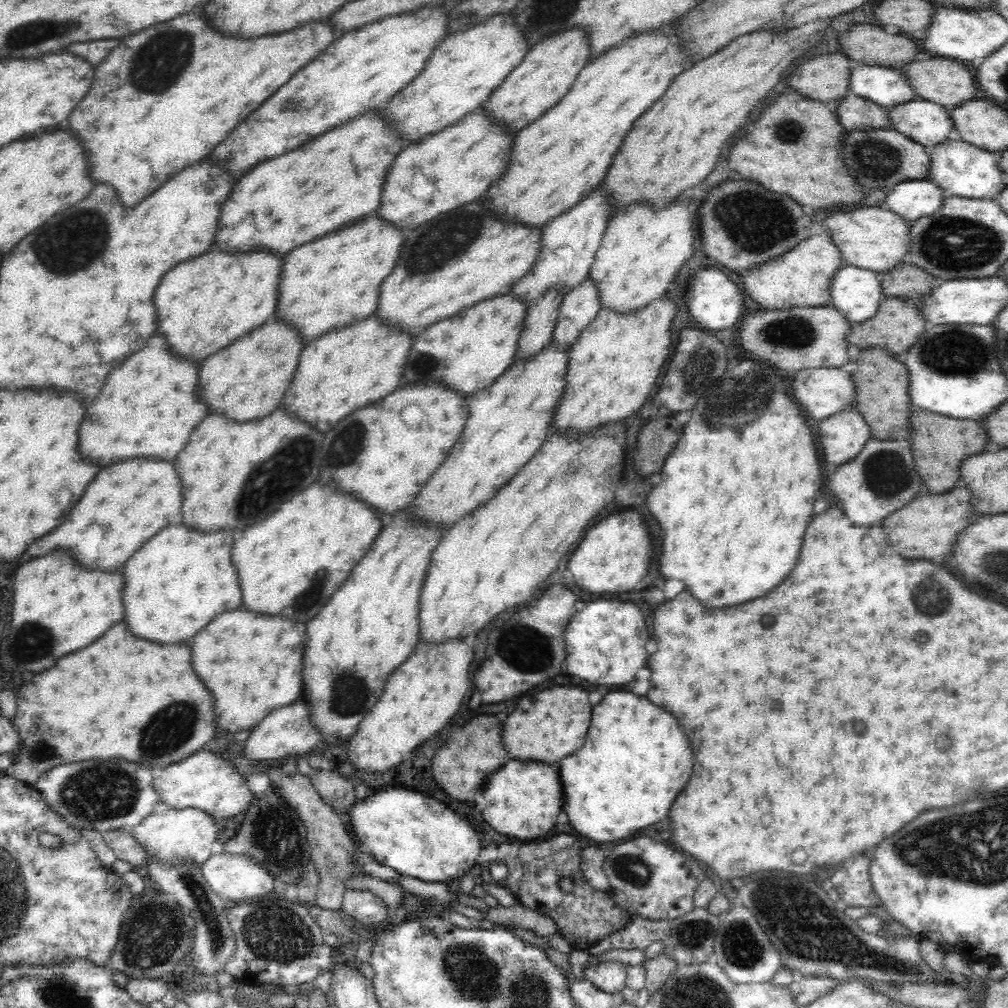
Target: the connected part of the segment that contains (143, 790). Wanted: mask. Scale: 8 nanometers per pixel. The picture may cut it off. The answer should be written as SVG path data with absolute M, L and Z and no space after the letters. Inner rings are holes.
M126 760L76 761L40 774L32 787L42 795L46 808L61 816L68 825L78 830L94 829L103 833L125 826L135 827L160 805L158 792L153 788L155 773L145 764L138 766Z

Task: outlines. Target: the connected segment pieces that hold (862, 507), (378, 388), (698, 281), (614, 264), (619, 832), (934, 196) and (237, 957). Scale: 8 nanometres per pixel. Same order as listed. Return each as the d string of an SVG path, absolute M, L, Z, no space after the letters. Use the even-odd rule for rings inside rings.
M868 439L862 451L848 463L841 464L826 478L828 490L846 504L846 516L852 524L874 526L885 520L888 514L910 503L923 492L921 478L914 469L910 441L881 441Z
M374 314L338 330L326 331L322 338L302 350L298 368L294 370L292 382L285 392L286 396L282 398L282 404L286 404L286 412L302 412L302 418L306 416L306 420L310 420L314 428L322 428L322 432L332 430L342 417L368 404L374 404L374 400L388 396L398 386L412 340L413 336L410 336L410 332L405 328L390 327Z
M700 268L694 272L690 284L686 292L688 296L682 296L684 310L692 316L695 322L700 324L700 328L708 328L708 330L722 330L722 328L730 328L736 322L742 319L747 312L742 301L740 289L734 288L734 283L727 276L718 270L712 268Z
M686 200L662 208L632 203L609 220L587 277L598 289L600 308L634 312L672 288L678 268L692 256L694 236L688 206Z
M610 692L602 698L602 704L594 706L586 744L572 756L566 756L558 768L558 772L562 772L564 812L568 814L568 822L576 832L596 842L628 838L668 814L668 808L692 774L692 764L688 738L674 716L654 706L648 698L636 698L630 692Z
M908 180L895 184L886 196L888 209L908 222L930 216L942 204L942 190L930 180Z
M268 894L260 898L258 904L238 904L228 912L228 918L236 937L236 951L226 964L226 973L242 984L262 984L281 982L292 988L298 984L311 982L331 971L334 966L335 951L324 942L324 934L317 921L309 913L308 907L293 901L270 898Z

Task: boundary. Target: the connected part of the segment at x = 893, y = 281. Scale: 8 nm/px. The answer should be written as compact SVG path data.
M907 260L896 264L892 270L878 274L884 297L898 297L920 301L936 282L928 272L910 264Z

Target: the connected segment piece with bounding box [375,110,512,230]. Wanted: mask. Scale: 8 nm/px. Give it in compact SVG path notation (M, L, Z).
M480 110L468 113L457 123L403 147L390 164L390 168L386 170L380 194L382 202L378 204L375 214L394 224L394 227L406 230L406 228L418 228L418 225L426 224L434 219L434 216L448 212L450 208L458 208L458 204L470 204L470 200L480 198L484 190L500 174L504 174L510 148L512 148L512 135L506 135L506 131L502 131L500 125L494 124L492 117Z

